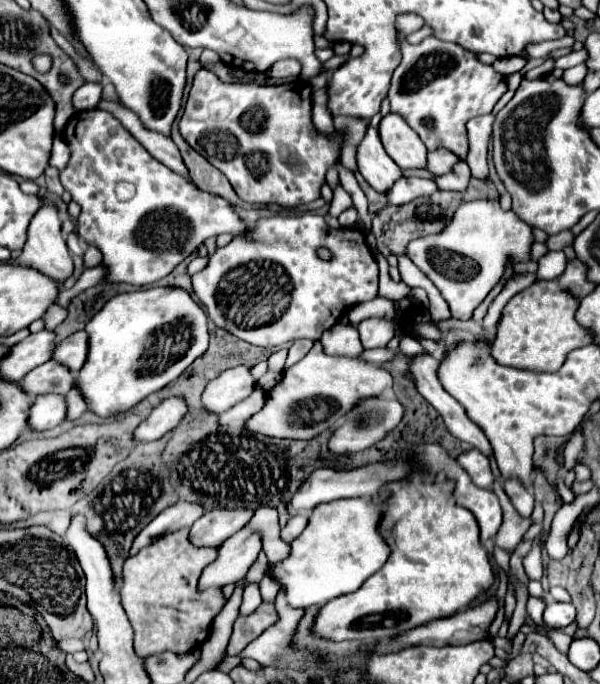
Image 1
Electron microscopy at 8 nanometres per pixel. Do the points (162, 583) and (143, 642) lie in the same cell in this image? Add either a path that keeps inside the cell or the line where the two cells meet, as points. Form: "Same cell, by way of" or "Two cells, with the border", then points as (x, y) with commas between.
Same cell, by way of (153, 611)

